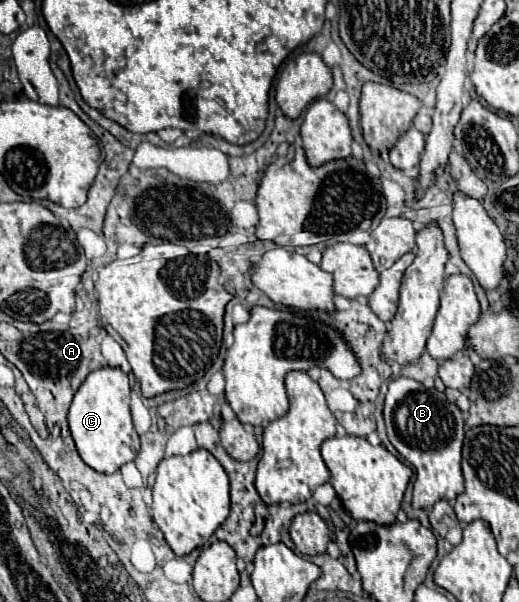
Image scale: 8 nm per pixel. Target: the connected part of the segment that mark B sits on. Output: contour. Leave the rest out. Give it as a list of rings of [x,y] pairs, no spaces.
[[[393,379],[385,397],[385,425],[391,445],[399,455],[415,467],[413,483],[413,509],[431,511],[441,499],[453,501],[463,493],[461,473],[461,447],[465,437],[465,419],[457,405],[449,403],[445,393],[425,389],[415,379]]]

